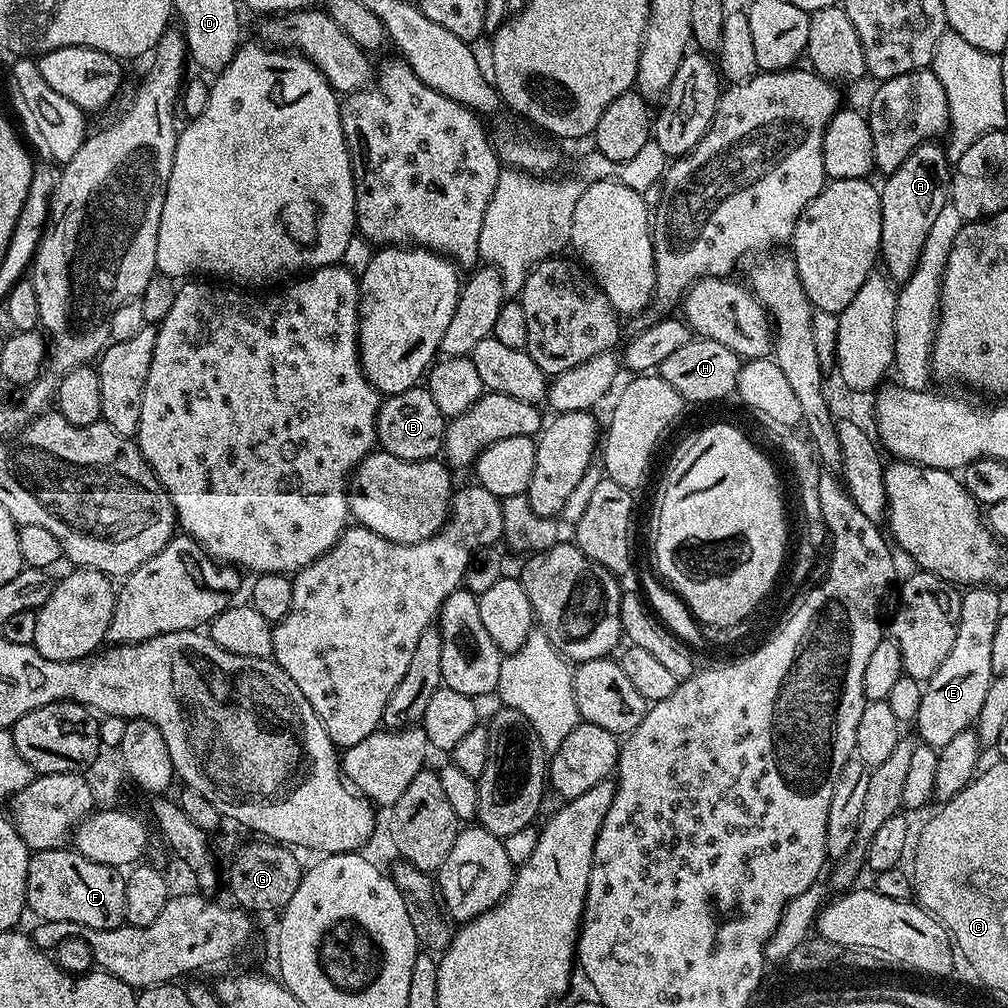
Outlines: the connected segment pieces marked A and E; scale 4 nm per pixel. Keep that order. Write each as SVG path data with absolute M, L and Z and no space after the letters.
M939 143L920 144L898 166L898 170L887 173L885 184L880 188L882 202L882 238L880 255L883 271L889 280L903 282L914 274L920 261L926 234L930 234L932 224L938 219L942 206L949 202L950 161L948 153Z
M987 586L969 587L962 595L958 638L954 638L954 647L950 654L946 654L946 662L942 662L923 685L922 706L918 706L914 721L919 739L932 748L939 750L957 734L969 731L982 710L986 690L990 690L994 679L990 670L990 653L994 630L1002 615L1000 596L999 591Z

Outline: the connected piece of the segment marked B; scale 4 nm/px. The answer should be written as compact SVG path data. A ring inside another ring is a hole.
M417 386L410 390L402 390L402 394L381 399L376 419L376 439L379 447L394 454L394 458L431 460L441 455L445 427L446 418L442 410L438 410L438 405L427 387Z

